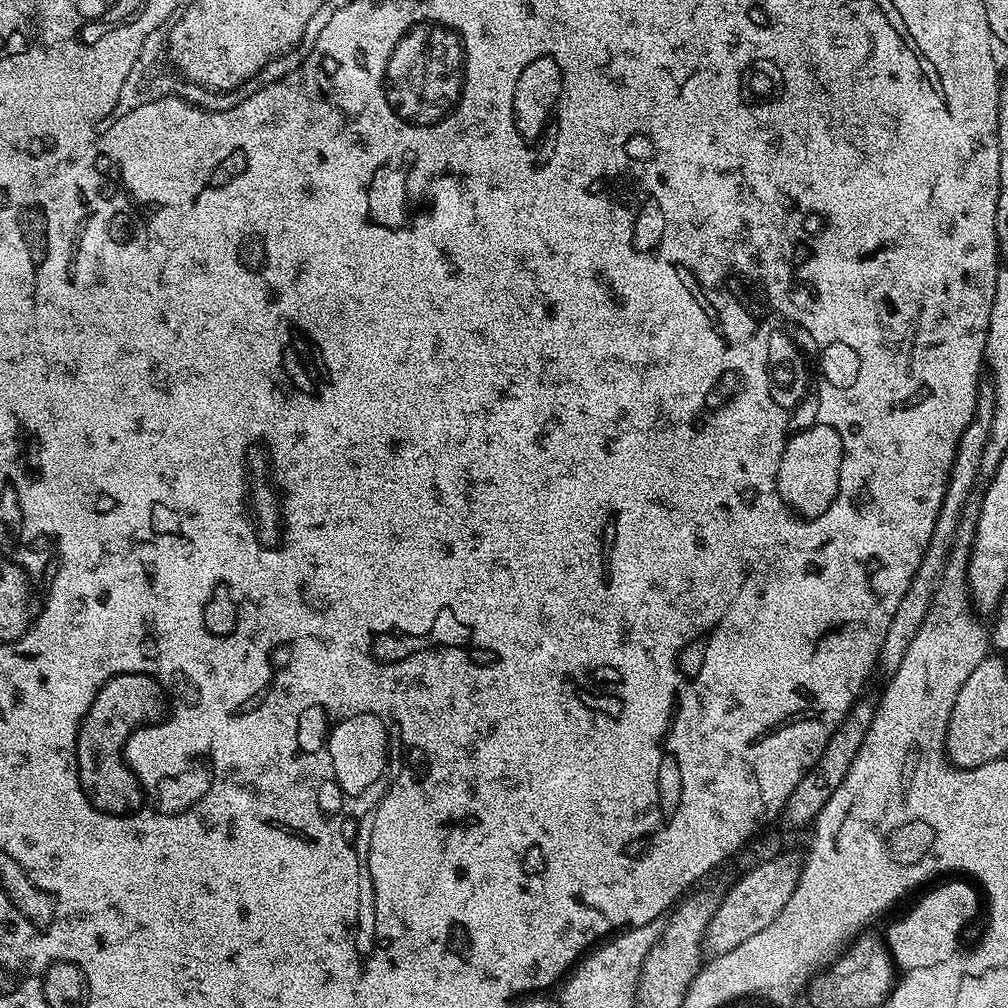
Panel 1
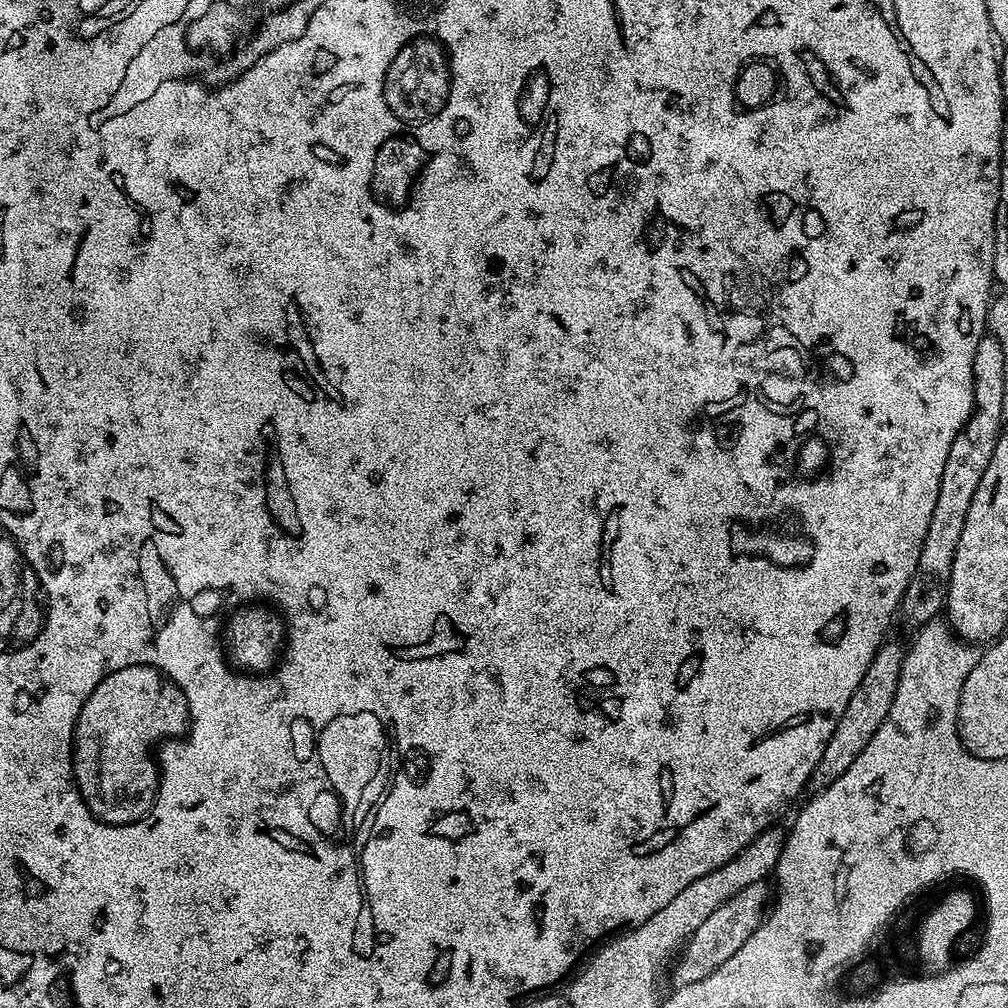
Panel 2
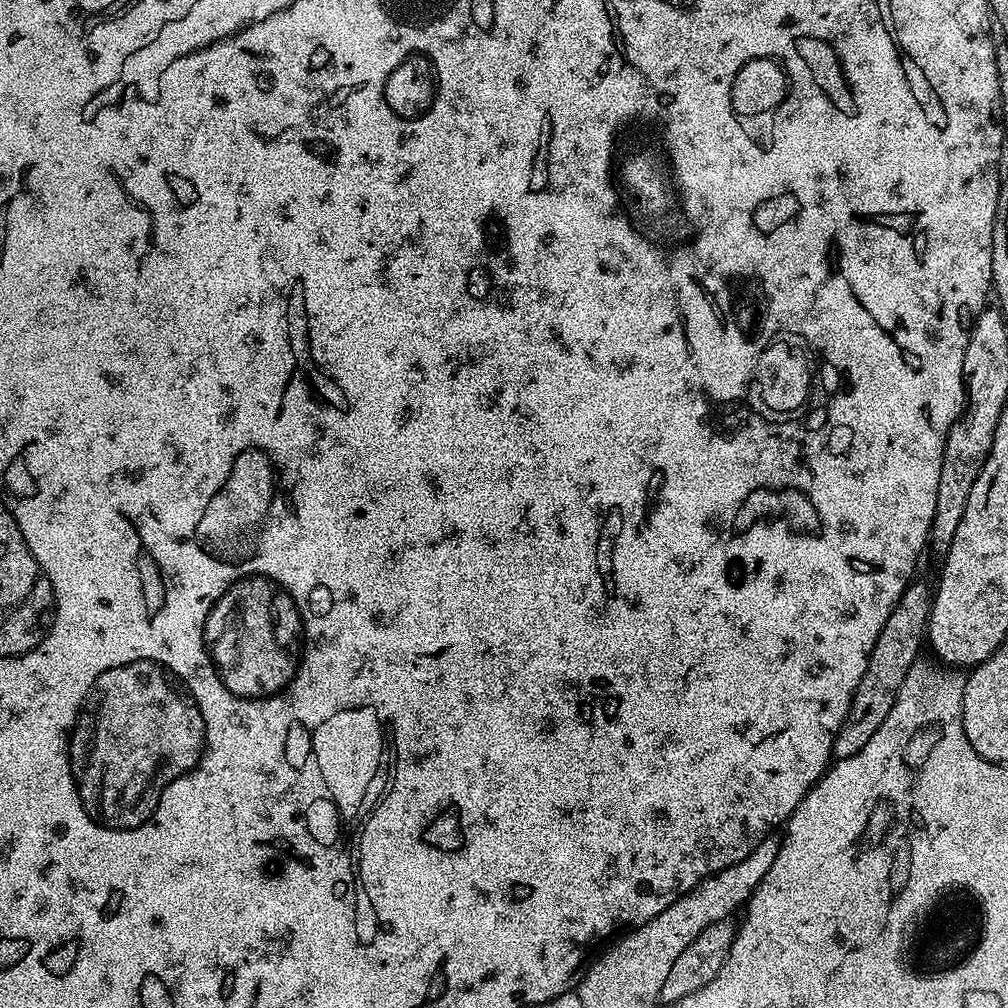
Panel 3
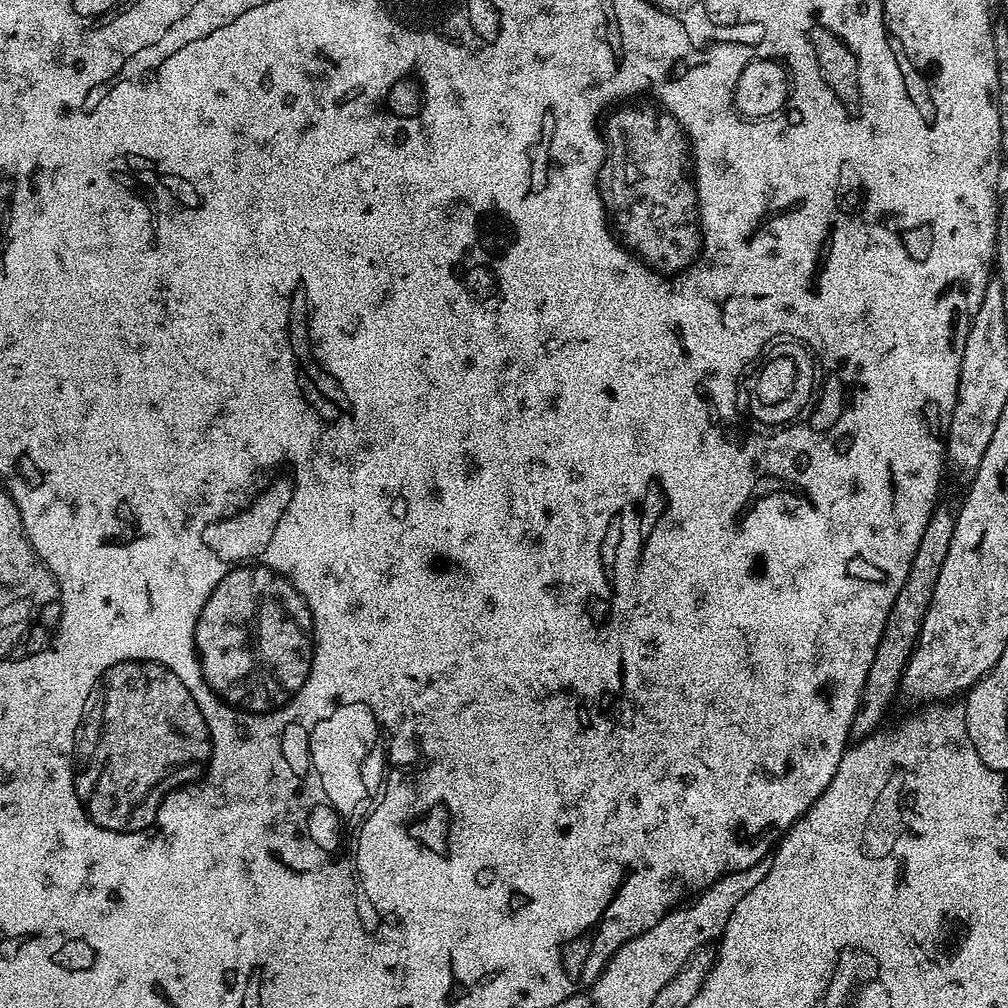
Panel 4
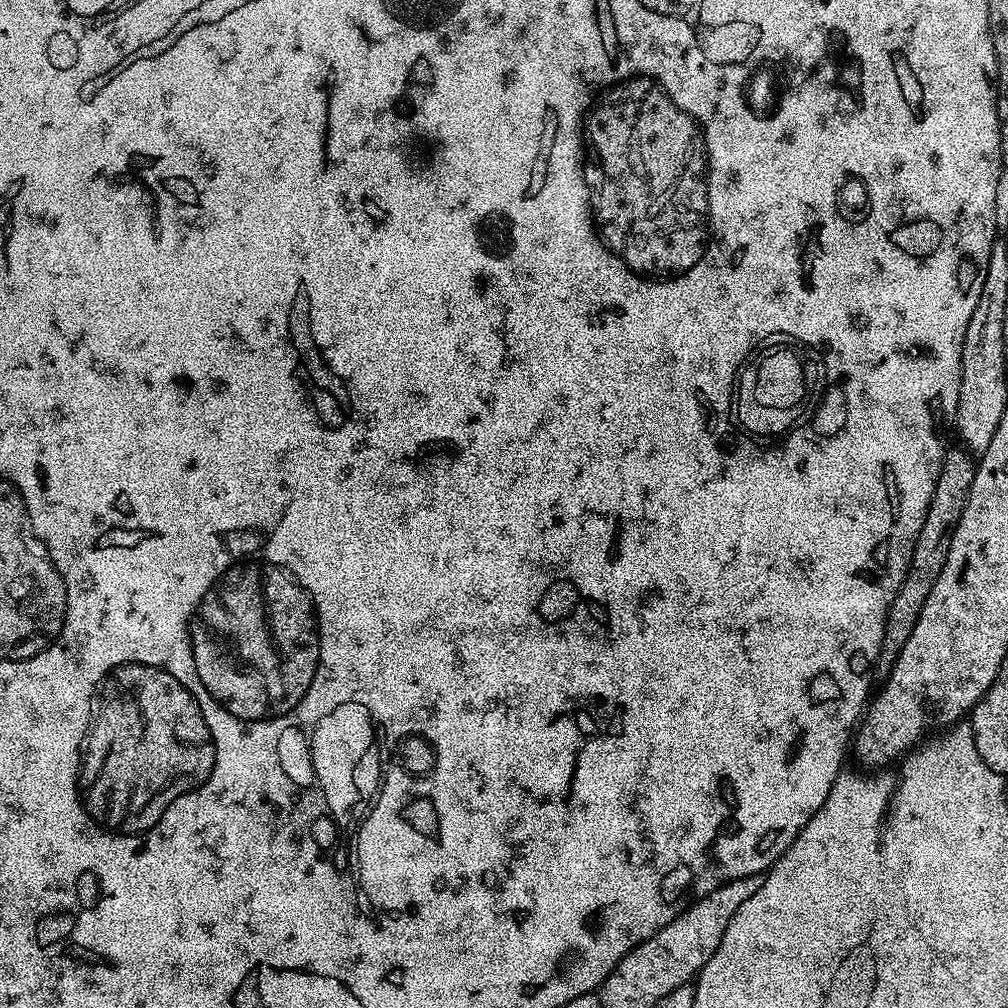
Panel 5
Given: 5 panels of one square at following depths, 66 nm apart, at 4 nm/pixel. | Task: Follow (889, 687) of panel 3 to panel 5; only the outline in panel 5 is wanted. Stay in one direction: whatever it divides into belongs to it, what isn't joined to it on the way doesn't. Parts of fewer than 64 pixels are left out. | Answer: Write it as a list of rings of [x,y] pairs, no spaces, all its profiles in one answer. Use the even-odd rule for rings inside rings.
[[[949,447],[945,451],[938,482],[934,486],[934,494],[926,510],[926,522],[922,522],[922,530],[918,530],[918,542],[908,563],[906,578],[902,578],[902,586],[898,586],[898,594],[894,594],[894,602],[890,602],[888,607],[880,658],[876,661],[877,673],[886,674],[892,669],[902,646],[906,646],[910,634],[914,634],[914,626],[918,626],[918,614],[922,614],[922,606],[926,606],[926,598],[930,598],[930,590],[934,590],[934,582],[938,582],[942,566],[946,566],[946,554],[950,554],[954,530],[962,518],[962,510],[966,510],[970,486],[974,486],[977,461],[973,453],[963,447],[955,447]]]

